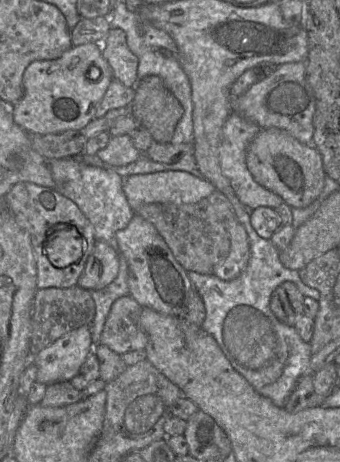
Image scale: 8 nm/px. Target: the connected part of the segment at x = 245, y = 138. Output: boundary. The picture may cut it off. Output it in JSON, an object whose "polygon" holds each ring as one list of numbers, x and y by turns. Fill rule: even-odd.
{"polygon":[[231,112,223,126,219,146,221,172,230,181,231,187,239,201,251,211,258,207,276,208,283,203,279,196,254,180,246,165,247,148,260,129,258,125,246,120,241,115]]}

